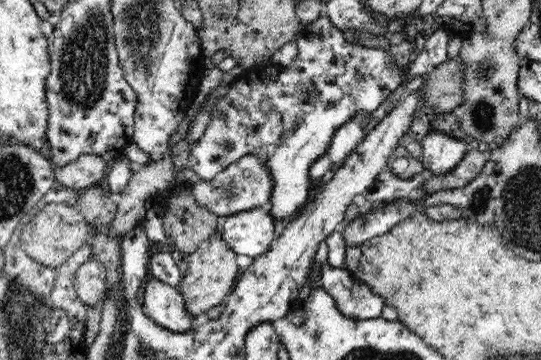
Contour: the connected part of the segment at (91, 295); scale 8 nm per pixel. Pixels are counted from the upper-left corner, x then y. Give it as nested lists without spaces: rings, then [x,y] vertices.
[[[89,259],[74,273],[75,293],[87,307],[94,307],[106,291],[106,268],[102,262]]]

